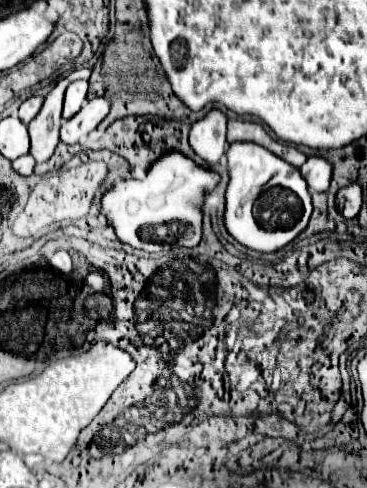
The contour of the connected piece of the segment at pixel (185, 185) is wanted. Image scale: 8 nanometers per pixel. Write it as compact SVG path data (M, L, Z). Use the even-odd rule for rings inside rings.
M171 151L155 161L145 181L125 179L105 191L101 211L107 211L117 237L149 253L169 251L173 245L195 247L201 241L201 199L219 183L219 175L195 165L189 157Z

